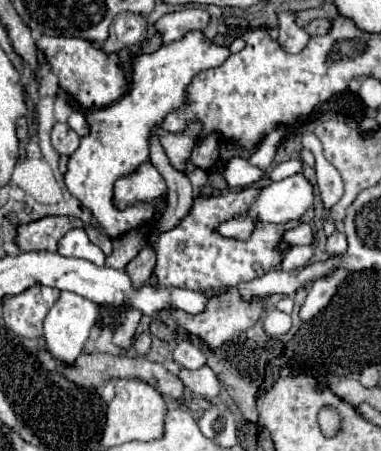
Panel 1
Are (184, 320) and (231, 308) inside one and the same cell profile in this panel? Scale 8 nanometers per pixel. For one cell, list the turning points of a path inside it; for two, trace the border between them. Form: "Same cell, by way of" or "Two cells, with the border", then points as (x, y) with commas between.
Same cell, by way of (190, 324), (217, 324)

